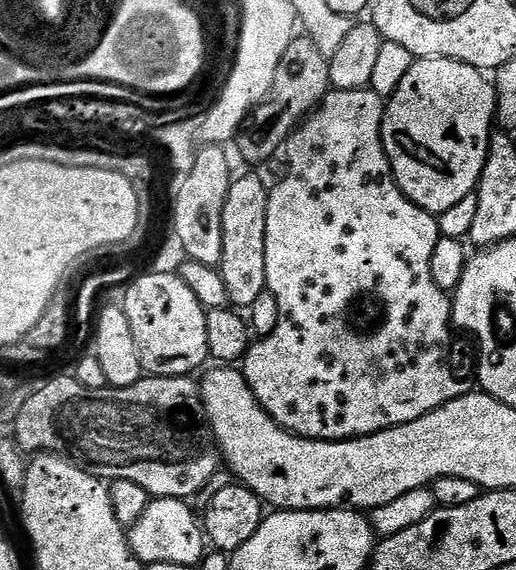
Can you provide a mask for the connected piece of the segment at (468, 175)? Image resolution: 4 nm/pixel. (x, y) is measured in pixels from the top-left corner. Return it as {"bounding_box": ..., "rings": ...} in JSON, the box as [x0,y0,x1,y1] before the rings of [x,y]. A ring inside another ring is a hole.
{"bounding_box":[382,57,496,215],"rings":[[[422,57],[413,60],[410,72],[402,78],[402,84],[398,86],[398,91],[394,91],[392,97],[387,98],[384,122],[382,123],[382,139],[384,140],[384,150],[388,156],[388,161],[392,165],[392,176],[396,178],[396,185],[407,195],[418,207],[422,207],[426,212],[439,215],[450,211],[454,203],[466,199],[466,195],[476,192],[476,187],[480,183],[480,176],[484,170],[484,164],[488,158],[488,144],[492,141],[494,132],[494,122],[496,121],[496,87],[491,80],[488,81],[483,72],[475,69],[473,65],[467,65],[461,61],[455,61],[449,57]]]}

